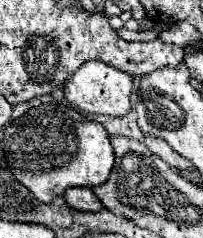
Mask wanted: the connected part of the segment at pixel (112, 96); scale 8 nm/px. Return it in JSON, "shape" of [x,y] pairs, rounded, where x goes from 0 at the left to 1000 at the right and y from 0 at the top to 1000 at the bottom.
{"shape":[[[433,256],[414,265],[345,340],[315,357],[325,416],[374,441],[394,466],[433,475],[493,475],[493,483],[552,483],[552,492],[601,492],[640,466],[640,391],[660,374],[650,315],[611,315],[601,298],[571,298],[562,282],[532,282],[522,265],[493,256]]]}

